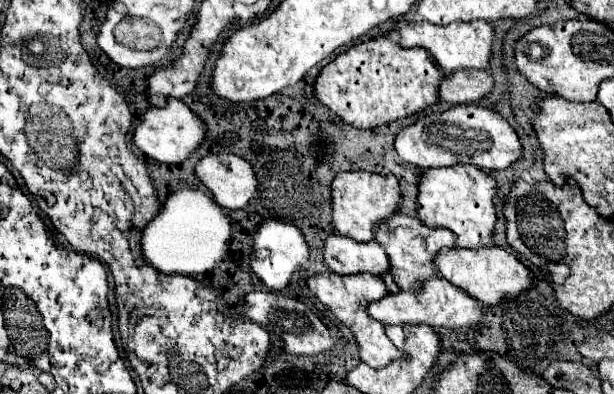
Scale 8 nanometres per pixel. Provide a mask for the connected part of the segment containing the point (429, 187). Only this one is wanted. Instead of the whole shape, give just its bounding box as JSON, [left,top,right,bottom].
[418,164,496,248]

